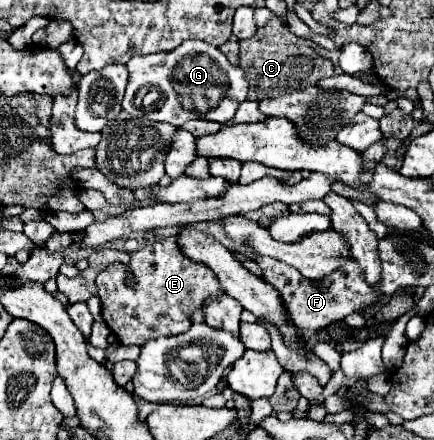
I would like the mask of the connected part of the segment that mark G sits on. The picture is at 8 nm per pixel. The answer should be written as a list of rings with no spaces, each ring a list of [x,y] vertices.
[[[186,40],[170,52],[136,56],[126,66],[130,80],[122,100],[122,110],[132,114],[132,118],[168,122],[172,126],[182,126],[196,118],[226,124],[234,118],[250,90],[246,72],[240,66],[230,64],[218,48],[202,40]]]

